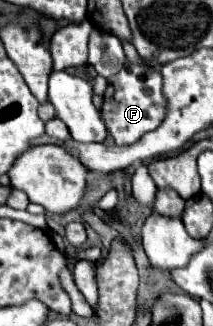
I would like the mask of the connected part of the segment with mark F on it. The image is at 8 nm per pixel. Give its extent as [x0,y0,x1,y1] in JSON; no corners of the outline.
[101,63,167,145]

